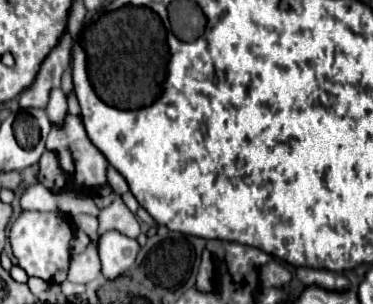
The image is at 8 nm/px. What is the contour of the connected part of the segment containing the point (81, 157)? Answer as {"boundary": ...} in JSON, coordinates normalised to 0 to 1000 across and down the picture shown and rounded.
{"boundary":[[[177,372],[166,391],[166,411],[139,405],[134,444],[123,457],[123,490],[145,497],[155,510],[155,543],[177,582],[188,582],[193,609],[236,609],[236,628],[273,622],[290,609],[290,523],[273,510],[273,497],[236,457],[220,385]]]}

